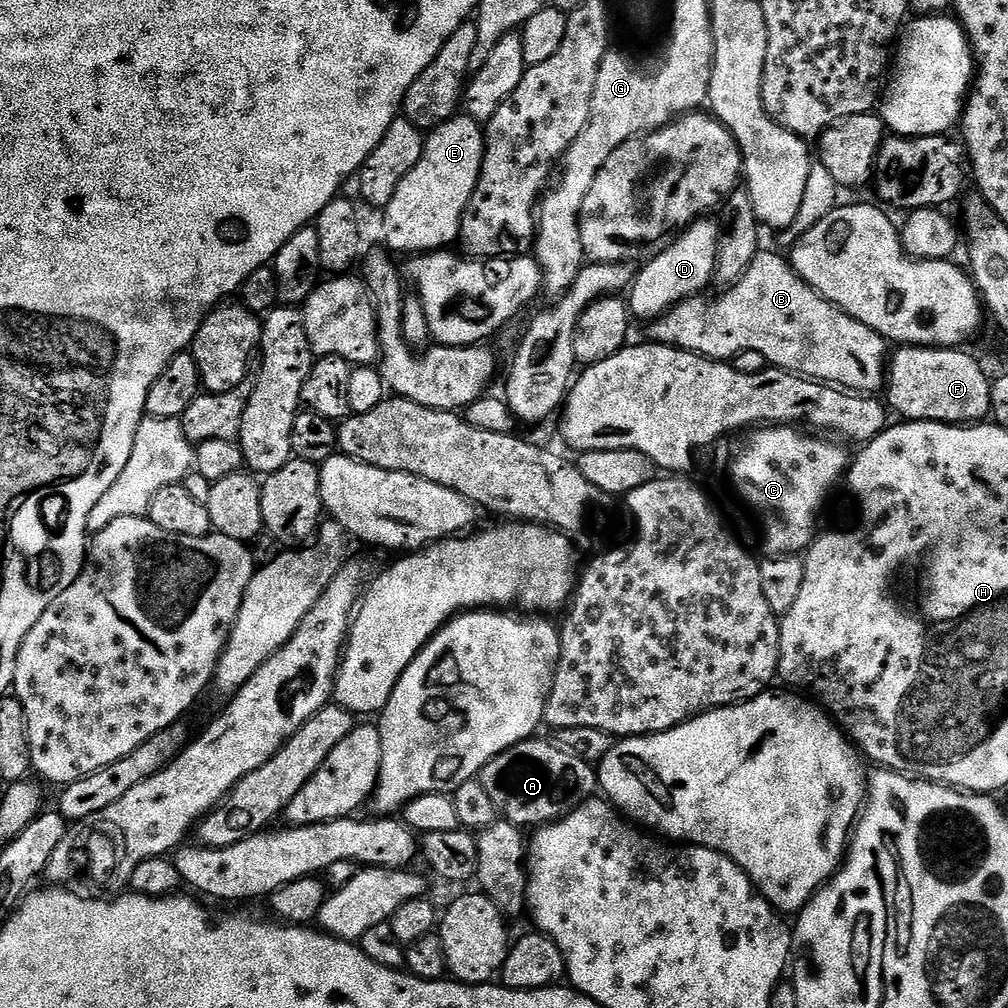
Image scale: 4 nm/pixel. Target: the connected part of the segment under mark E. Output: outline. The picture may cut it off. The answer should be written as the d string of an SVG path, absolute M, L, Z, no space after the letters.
M457 114L442 126L431 129L424 142L424 156L418 166L402 178L402 186L398 186L394 198L390 198L387 208L383 209L385 245L393 253L412 252L408 254L431 254L455 245L460 239L464 211L480 177L483 157L481 121L467 114Z

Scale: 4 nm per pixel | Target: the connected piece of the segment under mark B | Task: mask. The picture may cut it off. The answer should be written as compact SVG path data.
M761 250L747 274L731 288L721 291L717 300L707 300L707 295L701 294L676 304L665 316L659 316L647 325L647 339L725 362L731 361L739 352L758 350L758 354L768 359L769 365L783 368L785 372L795 372L797 376L807 376L809 380L819 380L857 394L879 393L879 388L881 391L885 387L886 365L890 360L890 348L884 337L816 293L794 271L791 263L776 252Z

